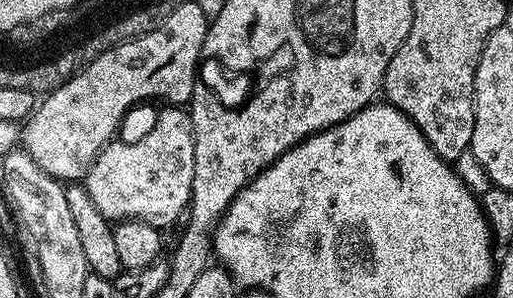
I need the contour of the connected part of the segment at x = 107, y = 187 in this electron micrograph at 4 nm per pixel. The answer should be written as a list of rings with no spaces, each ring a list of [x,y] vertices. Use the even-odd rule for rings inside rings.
[[[179,105],[164,106],[155,124],[132,143],[105,144],[85,176],[93,205],[112,221],[140,219],[166,229],[184,218],[193,189],[193,149],[197,127]],[[192,123],[192,124],[191,124]],[[196,131],[196,132],[195,132]]]

